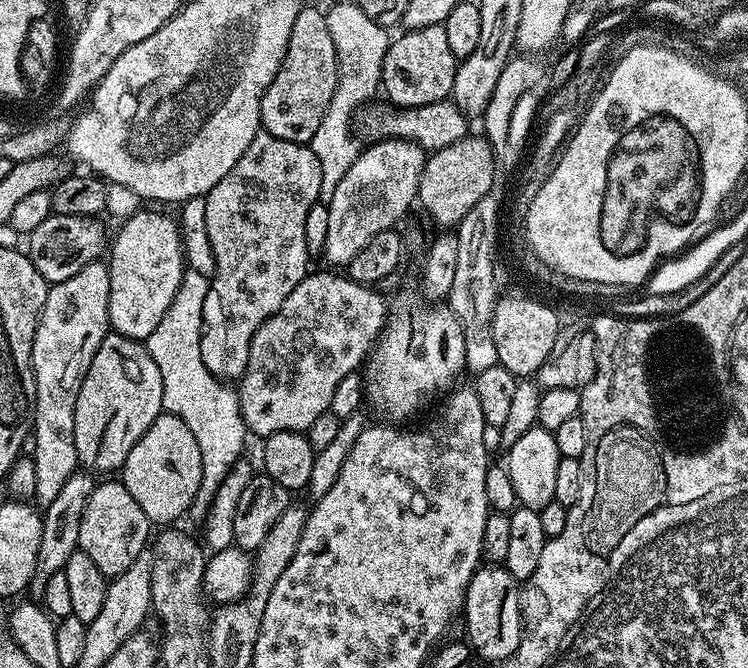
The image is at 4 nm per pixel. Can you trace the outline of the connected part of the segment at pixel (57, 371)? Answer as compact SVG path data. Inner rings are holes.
M100 258L83 266L72 278L49 287L46 306L40 315L32 343L32 369L36 383L32 434L38 440L38 446L31 459L37 505L46 506L54 502L66 478L78 470L74 450L74 406L78 402L78 390L82 390L86 370L90 370L90 362L94 362L98 346L110 332L109 298L110 274L107 263Z

